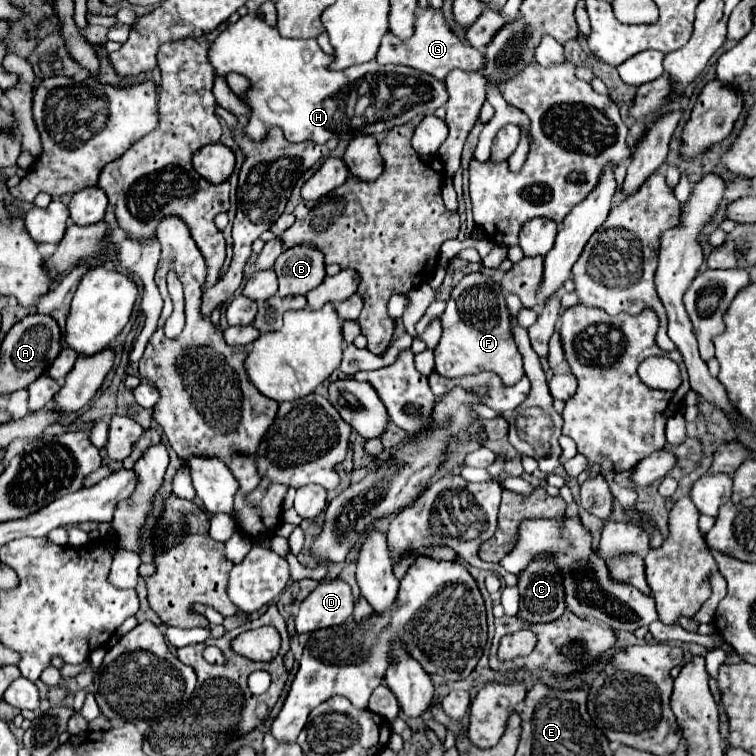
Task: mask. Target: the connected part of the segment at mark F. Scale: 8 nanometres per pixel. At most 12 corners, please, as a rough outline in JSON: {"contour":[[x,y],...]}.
{"contour":[[486,274],[452,290],[434,348],[446,378],[524,376],[506,292]]}

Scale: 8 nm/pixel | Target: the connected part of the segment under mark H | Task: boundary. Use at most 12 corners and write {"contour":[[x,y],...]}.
{"contour":[[254,14],[210,44],[252,82],[262,140],[376,136],[448,98],[442,80],[370,60],[340,72],[316,40]]}

